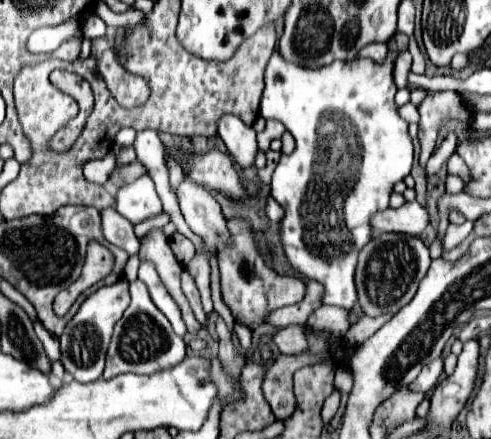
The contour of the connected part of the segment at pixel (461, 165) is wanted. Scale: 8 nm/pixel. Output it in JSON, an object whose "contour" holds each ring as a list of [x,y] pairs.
{"contour":[[[453,154],[447,162],[447,172],[449,174],[457,174],[463,178],[463,182],[469,182],[469,168],[465,164],[465,160],[459,154]]]}

